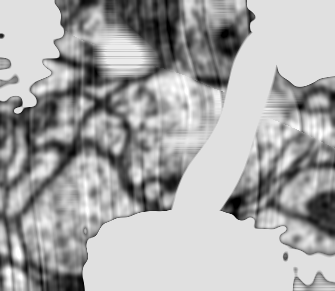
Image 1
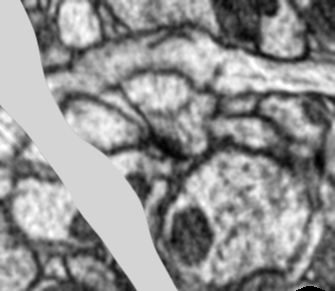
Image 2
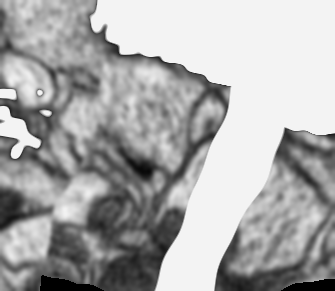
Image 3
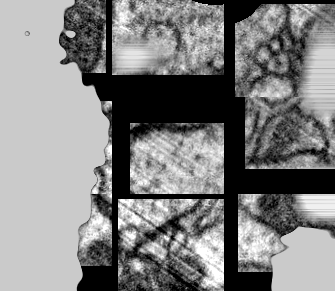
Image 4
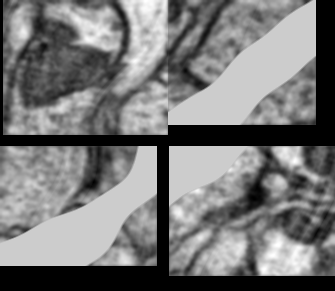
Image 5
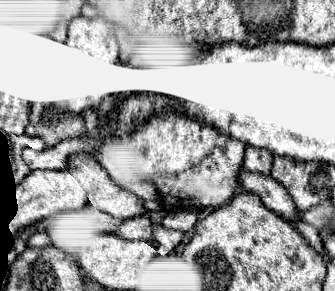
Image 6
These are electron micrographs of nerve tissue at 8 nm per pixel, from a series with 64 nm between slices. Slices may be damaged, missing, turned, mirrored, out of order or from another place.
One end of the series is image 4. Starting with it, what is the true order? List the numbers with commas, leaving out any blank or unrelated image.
4, 1, 3, 5, 6, 2

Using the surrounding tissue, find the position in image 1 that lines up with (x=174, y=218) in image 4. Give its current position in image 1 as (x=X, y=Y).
(x=237, y=196)

